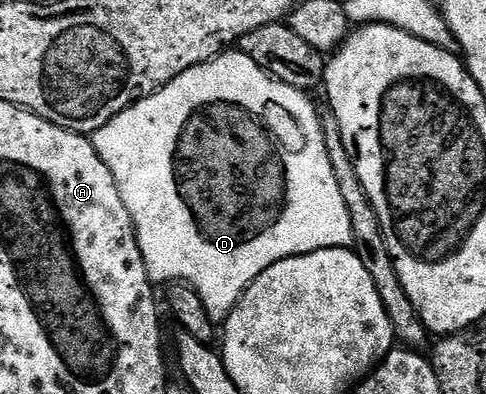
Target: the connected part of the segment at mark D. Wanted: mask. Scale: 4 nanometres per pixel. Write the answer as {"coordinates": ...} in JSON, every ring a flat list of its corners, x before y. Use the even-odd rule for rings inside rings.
{"coordinates":[[225,52,200,66,192,66,165,86,161,86,149,98,127,106,121,114,114,116,114,120,110,120,91,135,92,146,98,156,102,156,106,168,110,168,114,184,122,196,122,204,126,204,126,212,130,212,132,227,136,230,136,239,149,278,156,284,187,282,196,289,198,296,202,296,206,312,217,324,227,319,228,313,236,307,246,288,250,288,250,284,254,284,254,280,258,280,258,276,262,276,266,268,293,258,296,254,352,246,350,212,346,212,346,203,342,201,342,188,338,188,338,180,334,180,334,168,330,168,330,156,326,152,326,140,320,127,320,114,307,97,309,95,305,91,272,77,267,70,254,64,250,56,239,52]]}

